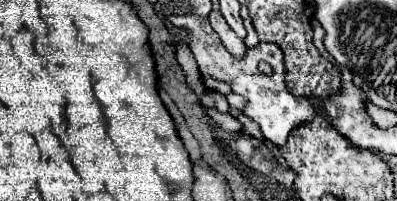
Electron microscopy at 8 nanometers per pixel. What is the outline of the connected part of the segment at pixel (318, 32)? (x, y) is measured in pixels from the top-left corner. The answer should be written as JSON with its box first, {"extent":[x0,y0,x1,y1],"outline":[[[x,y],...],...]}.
{"extent":[312,18,340,68],"outline":[[[312,18],[312,30],[313,30],[313,44],[314,46],[316,46],[316,48],[318,48],[319,52],[321,52],[320,54],[326,58],[328,61],[332,62],[332,64],[334,64],[334,66],[336,66],[337,68],[340,67],[340,65],[336,62],[336,60],[334,60],[333,56],[331,56],[328,52],[326,52],[326,50],[324,50],[324,44],[323,44],[323,40],[324,40],[324,29],[322,28],[322,26],[320,25],[320,23],[316,20],[316,18]]]}

